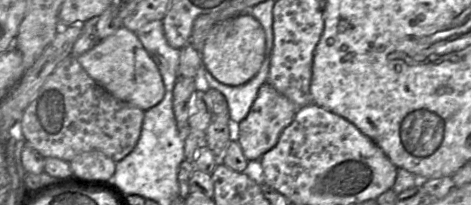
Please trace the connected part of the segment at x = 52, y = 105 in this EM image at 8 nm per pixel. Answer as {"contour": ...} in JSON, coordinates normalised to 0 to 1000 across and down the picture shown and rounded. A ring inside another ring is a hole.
{"contour":[[[144,273],[96,390],[79,468],[51,537],[42,585],[55,698],[93,771],[117,766],[149,790],[163,756],[212,737],[251,790],[289,712],[301,629],[308,541],[276,502],[244,478],[206,410],[155,273]]]}

